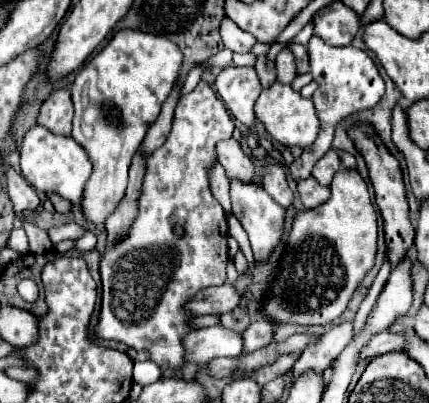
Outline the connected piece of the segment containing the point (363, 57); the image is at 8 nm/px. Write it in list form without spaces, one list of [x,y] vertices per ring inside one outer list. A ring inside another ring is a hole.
[[[315,35],[311,37],[307,49],[309,49],[309,63],[311,63],[313,81],[319,85],[317,91],[313,93],[313,103],[315,103],[317,115],[321,117],[323,127],[321,127],[321,137],[317,137],[317,141],[309,149],[305,149],[299,159],[293,161],[291,177],[295,179],[295,183],[311,177],[311,171],[313,171],[315,163],[331,149],[333,131],[335,131],[335,125],[341,119],[351,115],[353,111],[361,111],[361,109],[369,109],[369,107],[377,105],[377,101],[385,93],[385,83],[383,83],[383,79],[377,71],[377,65],[373,63],[373,59],[365,51],[355,49],[351,45],[331,47]]]

